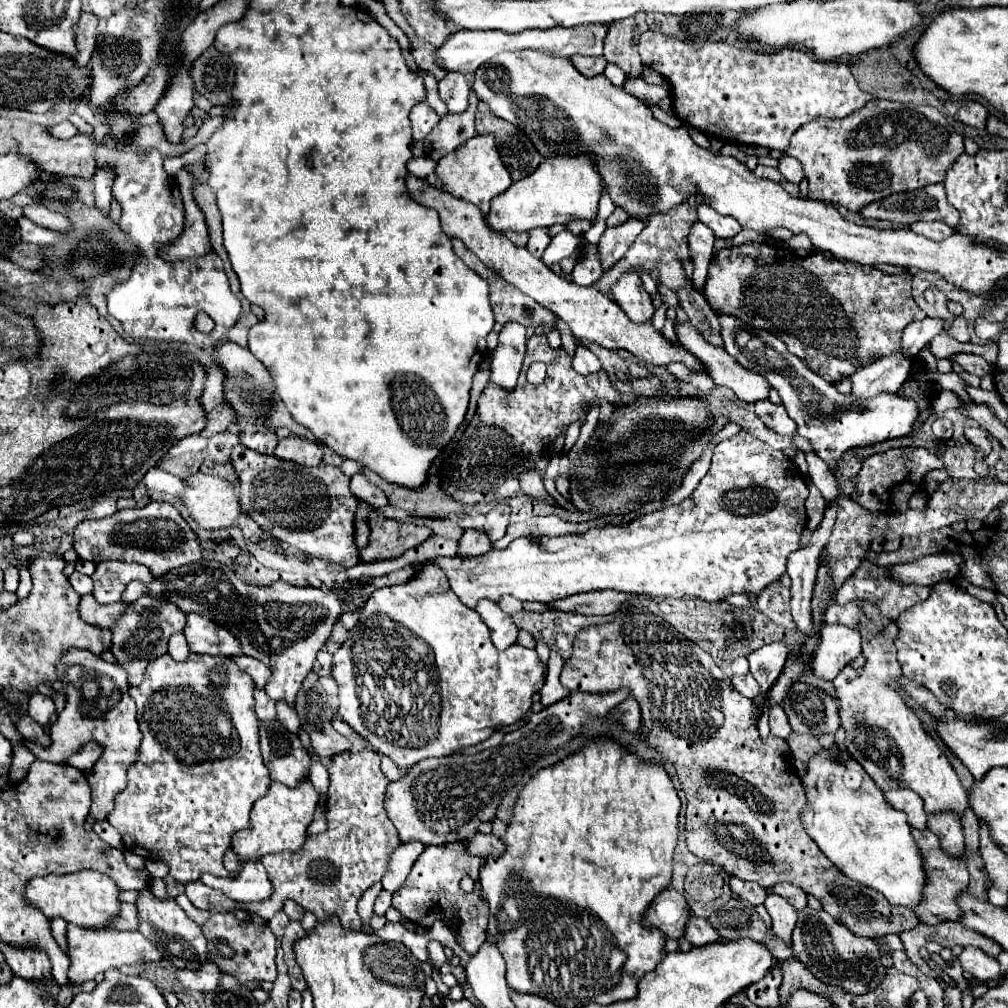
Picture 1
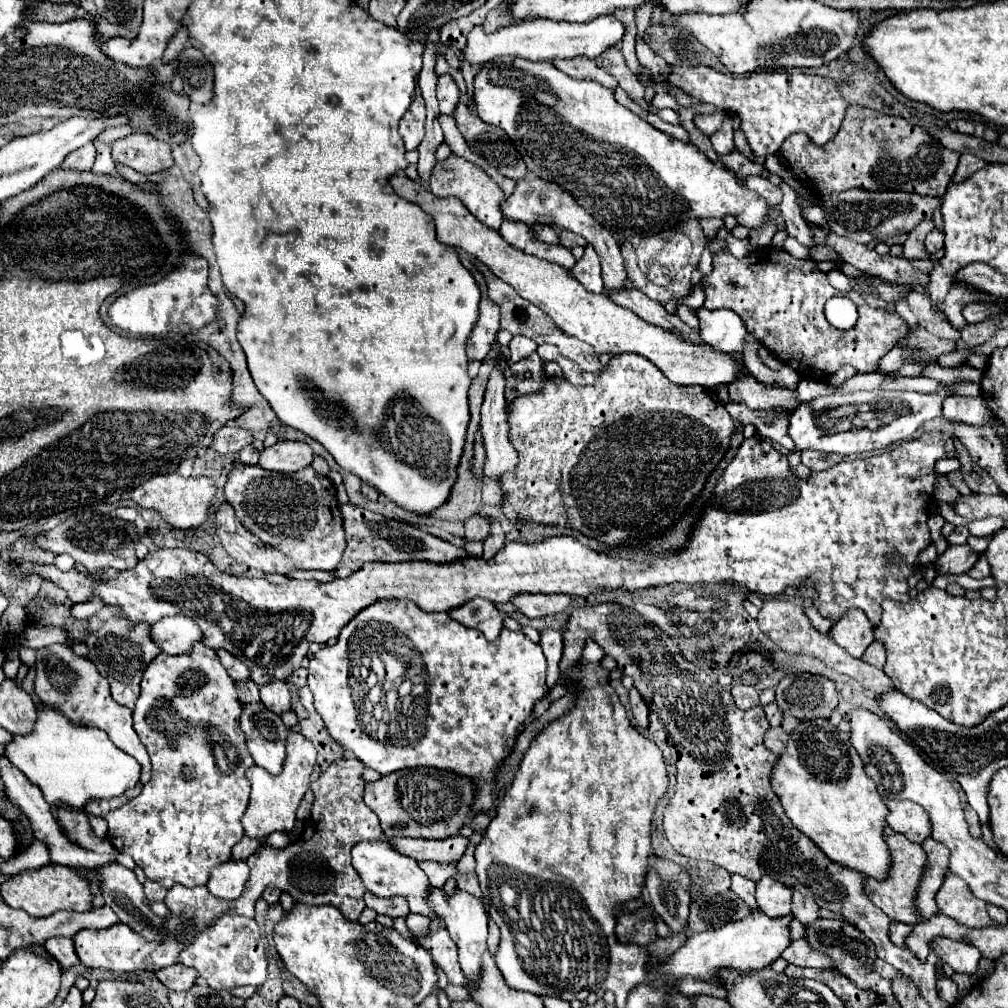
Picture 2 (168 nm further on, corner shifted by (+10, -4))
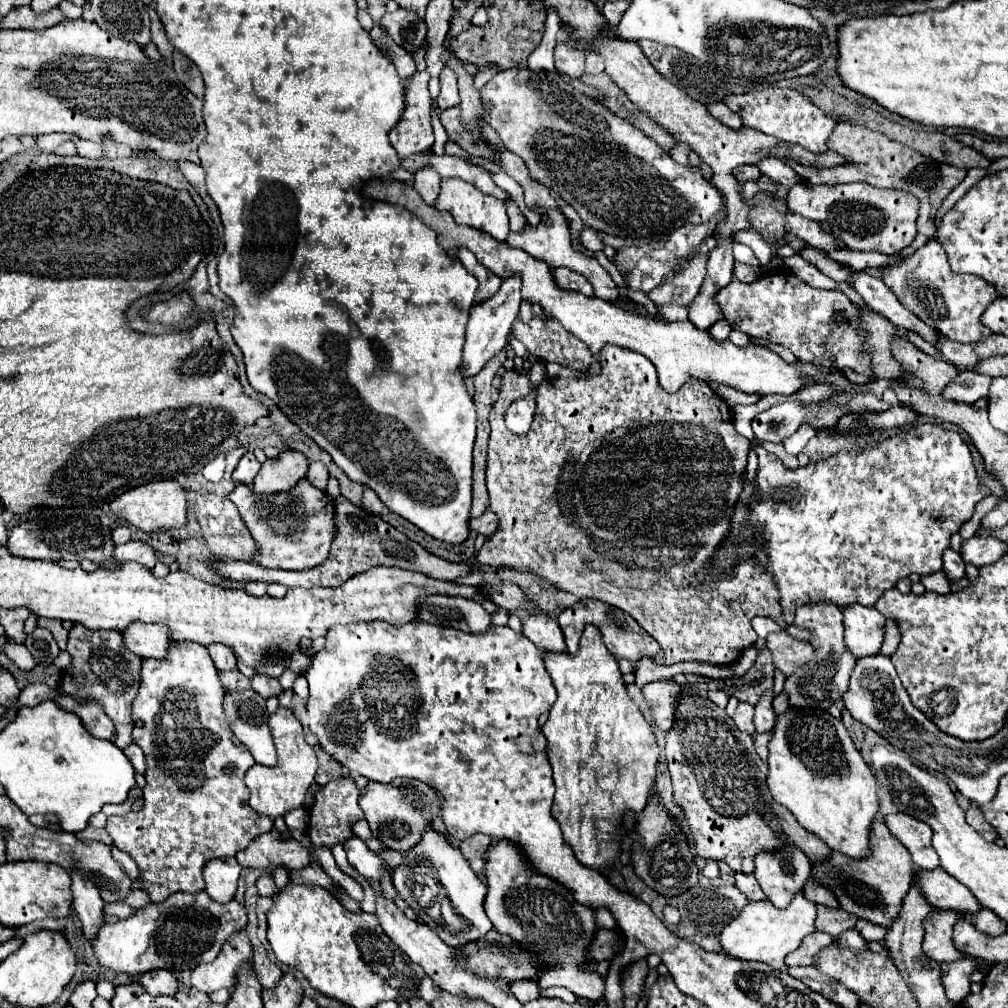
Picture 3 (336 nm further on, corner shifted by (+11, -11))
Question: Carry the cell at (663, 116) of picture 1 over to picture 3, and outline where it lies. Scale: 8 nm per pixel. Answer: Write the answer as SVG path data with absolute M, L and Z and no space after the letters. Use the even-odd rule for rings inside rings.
M558 43L554 47L554 61L560 73L570 77L582 77L584 73L584 51L576 47L568 47L566 43Z

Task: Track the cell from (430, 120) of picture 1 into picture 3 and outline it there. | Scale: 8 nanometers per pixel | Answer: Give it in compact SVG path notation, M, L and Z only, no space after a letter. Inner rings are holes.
M428 71L414 73L404 89L404 113L390 131L390 143L400 159L432 149L434 133L430 125L430 91Z

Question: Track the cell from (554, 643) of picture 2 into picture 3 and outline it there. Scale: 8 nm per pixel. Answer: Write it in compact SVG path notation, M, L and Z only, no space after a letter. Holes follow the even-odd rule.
M542 611L532 613L522 621L522 633L542 651L566 651L558 619L548 617Z

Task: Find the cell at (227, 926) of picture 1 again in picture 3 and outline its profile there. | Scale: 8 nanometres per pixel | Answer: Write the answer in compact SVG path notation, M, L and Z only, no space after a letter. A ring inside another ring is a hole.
M244 931L232 933L216 961L208 965L198 965L192 971L192 985L204 993L212 993L218 989L234 989L236 971L244 961L252 959L252 945Z

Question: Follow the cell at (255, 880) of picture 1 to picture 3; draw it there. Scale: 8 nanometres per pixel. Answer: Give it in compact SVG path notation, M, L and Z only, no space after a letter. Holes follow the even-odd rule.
M234 857L232 859L210 859L204 865L206 893L218 903L232 901L238 889L240 871L242 867L238 865Z

